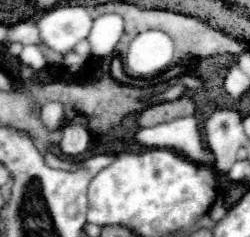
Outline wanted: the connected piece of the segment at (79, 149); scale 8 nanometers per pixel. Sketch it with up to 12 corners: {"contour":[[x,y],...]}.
{"contour":[[66,125],[60,151],[80,157],[90,145],[90,131]]}

